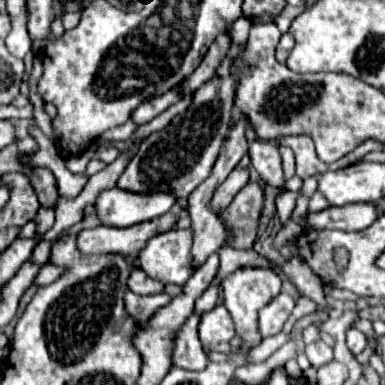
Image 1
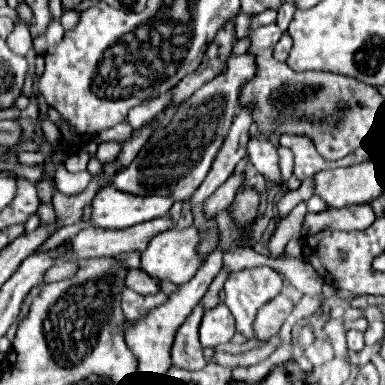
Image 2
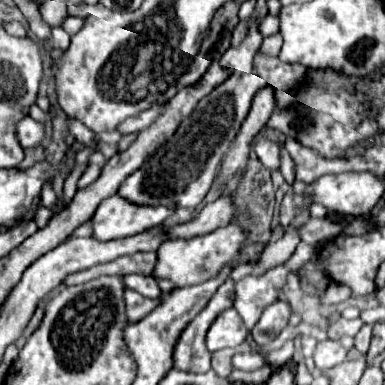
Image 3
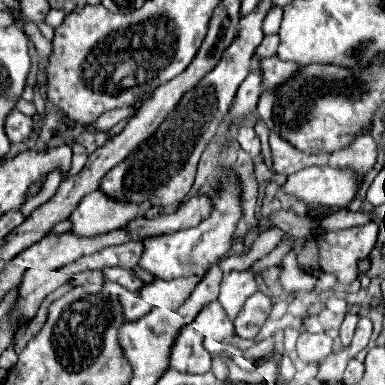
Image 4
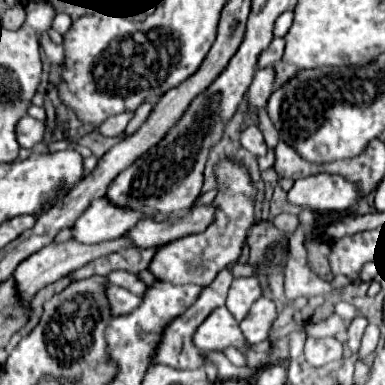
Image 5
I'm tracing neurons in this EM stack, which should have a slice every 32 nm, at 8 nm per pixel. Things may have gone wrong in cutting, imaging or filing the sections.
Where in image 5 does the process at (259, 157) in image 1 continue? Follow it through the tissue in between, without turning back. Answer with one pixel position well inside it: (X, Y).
(251, 138)

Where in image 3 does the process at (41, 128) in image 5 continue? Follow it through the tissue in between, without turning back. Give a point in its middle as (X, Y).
(31, 133)

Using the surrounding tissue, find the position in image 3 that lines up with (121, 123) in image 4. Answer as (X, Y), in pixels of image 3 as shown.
(137, 131)

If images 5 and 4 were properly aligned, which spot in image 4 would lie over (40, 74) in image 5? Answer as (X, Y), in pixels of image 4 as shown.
(32, 70)

